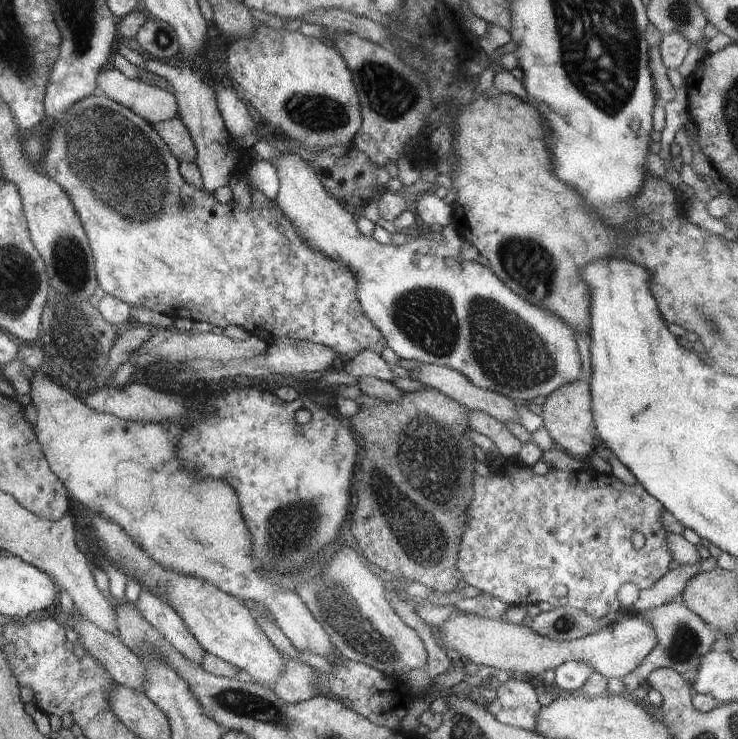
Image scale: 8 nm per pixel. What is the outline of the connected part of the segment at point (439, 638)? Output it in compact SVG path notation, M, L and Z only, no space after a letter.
M454 613L441 626L429 626L435 642L448 650L457 659L458 664L484 664L504 670L510 675L514 672L526 674L530 680L539 680L546 670L554 670L568 661L586 663L605 679L623 679L641 665L657 643L654 629L640 614L626 615L597 633L562 642L535 633L526 623L517 625L502 619L487 619L480 615Z

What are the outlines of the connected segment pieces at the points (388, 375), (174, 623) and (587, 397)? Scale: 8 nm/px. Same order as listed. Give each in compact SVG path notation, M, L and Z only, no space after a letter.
M370 349L359 352L344 366L343 371L354 378L374 377L391 383L400 374L398 369L391 367L378 353Z
M142 589L134 602L140 614L152 625L180 654L201 666L205 650L188 630L176 611L154 593Z
M578 379L567 385L562 385L546 396L541 413L544 430L553 438L559 448L574 454L586 456L592 454L593 442L596 434L591 413L591 394L589 383Z

